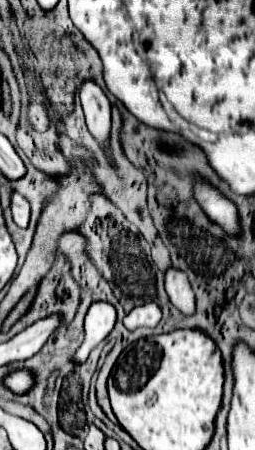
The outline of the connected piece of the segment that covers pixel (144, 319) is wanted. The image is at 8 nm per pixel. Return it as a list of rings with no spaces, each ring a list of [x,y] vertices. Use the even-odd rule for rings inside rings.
[[[155,301],[133,307],[123,319],[125,327],[131,329],[131,331],[139,329],[139,327],[155,327],[159,321],[161,321],[161,309],[159,309],[159,305]]]

